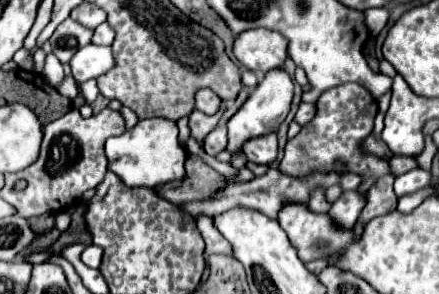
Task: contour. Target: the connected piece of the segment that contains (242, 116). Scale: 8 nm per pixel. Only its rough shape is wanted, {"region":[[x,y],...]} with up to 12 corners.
{"region":[[268,71],[228,121],[226,151],[276,131],[290,113],[294,83]]}

